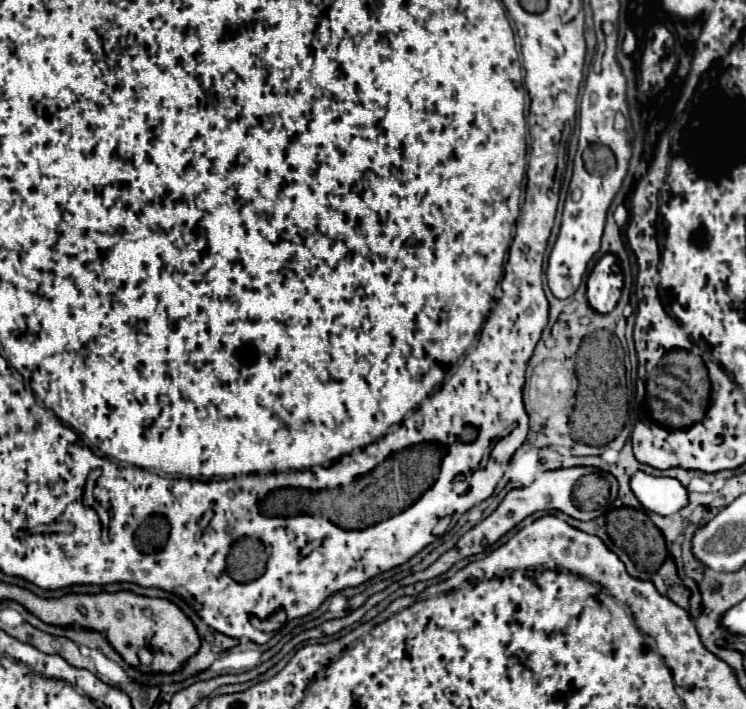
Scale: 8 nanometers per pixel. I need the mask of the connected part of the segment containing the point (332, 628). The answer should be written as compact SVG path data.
M348 614L348 616L344 616L344 618L333 619L324 622L321 625L321 631L324 632L324 635L334 635L336 632L340 632L342 628L346 628L346 626L350 626L350 624L354 624L354 622L358 622L362 618L362 614Z

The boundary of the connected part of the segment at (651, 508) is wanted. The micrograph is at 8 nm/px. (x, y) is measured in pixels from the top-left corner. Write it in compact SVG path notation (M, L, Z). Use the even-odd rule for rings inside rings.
M636 472L630 486L648 512L668 516L688 506L688 490L676 478Z

